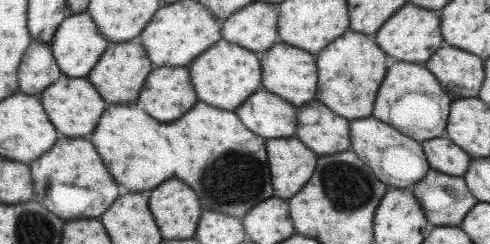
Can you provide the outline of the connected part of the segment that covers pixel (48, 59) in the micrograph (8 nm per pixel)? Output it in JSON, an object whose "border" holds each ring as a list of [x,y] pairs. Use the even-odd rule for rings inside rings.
{"border":[[[31,41],[19,64],[17,90],[26,95],[39,96],[45,87],[53,84],[61,75],[49,44]]]}

